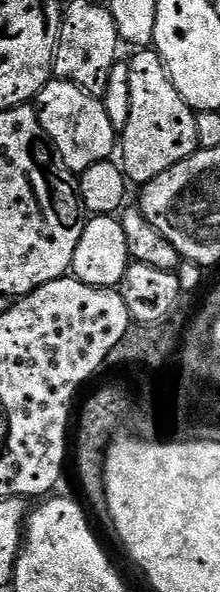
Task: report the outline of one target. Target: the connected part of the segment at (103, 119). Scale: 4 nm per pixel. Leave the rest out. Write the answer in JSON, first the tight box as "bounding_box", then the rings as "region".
{"bounding_box":[37,77,117,173],"region":[[[52,77],[44,85],[37,96],[37,110],[39,113],[39,124],[49,133],[51,143],[61,153],[65,165],[70,171],[81,173],[89,169],[89,165],[106,163],[112,158],[111,155],[117,151],[117,132],[113,129],[113,121],[109,121],[109,113],[105,113],[102,98],[90,95],[85,89],[73,85],[64,79]]]}

